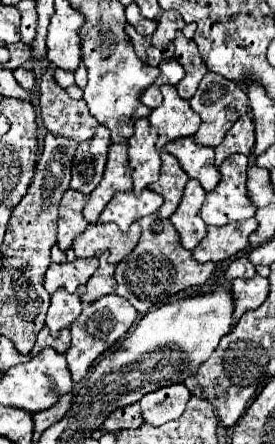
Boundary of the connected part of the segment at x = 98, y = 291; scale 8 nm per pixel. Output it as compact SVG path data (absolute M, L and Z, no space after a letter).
M105 252L99 257L99 269L91 275L91 279L85 283L87 291L81 295L83 303L93 303L95 299L115 293L117 283L115 283L115 265L108 262L109 252Z

